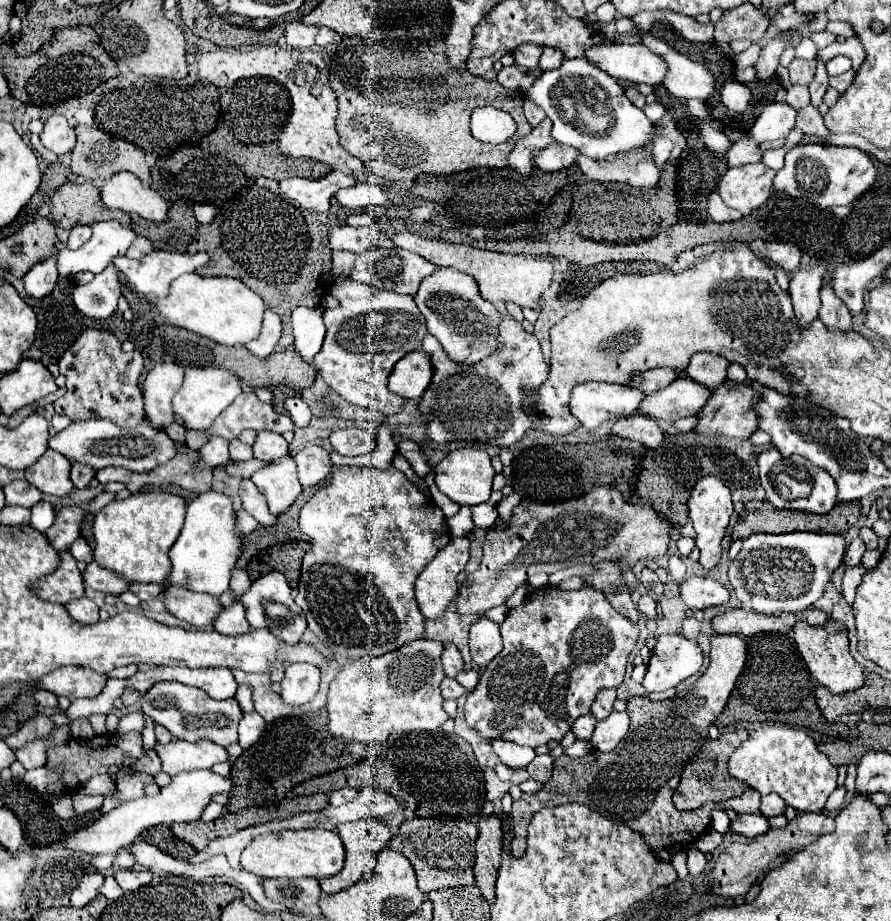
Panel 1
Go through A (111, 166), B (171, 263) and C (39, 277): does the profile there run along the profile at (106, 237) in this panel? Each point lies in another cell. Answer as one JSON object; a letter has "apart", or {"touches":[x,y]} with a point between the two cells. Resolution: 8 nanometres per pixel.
{"A":"apart","B":{"touches":[116,257]},"C":{"touches":[56,265]}}

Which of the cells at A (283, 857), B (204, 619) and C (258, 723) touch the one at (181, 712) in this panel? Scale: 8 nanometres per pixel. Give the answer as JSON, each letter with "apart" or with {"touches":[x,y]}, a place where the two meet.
{"A":"apart","B":"apart","C":{"touches":[237,728]}}

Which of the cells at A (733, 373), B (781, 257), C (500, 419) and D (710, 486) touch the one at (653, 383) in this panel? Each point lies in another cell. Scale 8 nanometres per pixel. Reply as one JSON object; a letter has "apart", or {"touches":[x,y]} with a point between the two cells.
{"A":"apart","B":"apart","C":"apart","D":"apart"}

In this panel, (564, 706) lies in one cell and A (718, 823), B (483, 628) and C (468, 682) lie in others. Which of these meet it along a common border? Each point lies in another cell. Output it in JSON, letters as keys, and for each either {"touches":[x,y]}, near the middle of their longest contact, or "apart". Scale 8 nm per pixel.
{"A":"apart","B":{"touches":[499,652]},"C":{"touches":[477,682]}}

